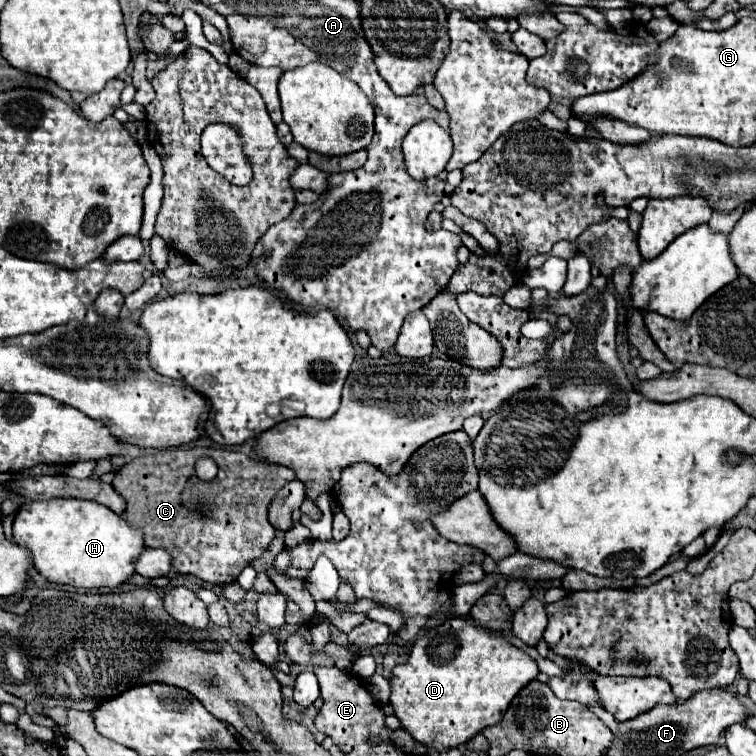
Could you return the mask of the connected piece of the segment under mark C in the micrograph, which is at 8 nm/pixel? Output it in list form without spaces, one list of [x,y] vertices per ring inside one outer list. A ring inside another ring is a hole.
[[[166,448],[160,450],[160,456],[144,456],[130,462],[130,466],[116,474],[114,488],[128,502],[128,510],[124,514],[126,522],[142,530],[146,548],[162,548],[170,552],[174,572],[190,574],[210,584],[230,584],[238,578],[240,570],[260,558],[272,542],[274,528],[268,524],[266,510],[274,494],[290,480],[294,480],[292,470],[252,460],[242,452],[222,448]],[[202,456],[212,456],[218,464],[218,476],[212,482],[196,478],[194,462]]]

